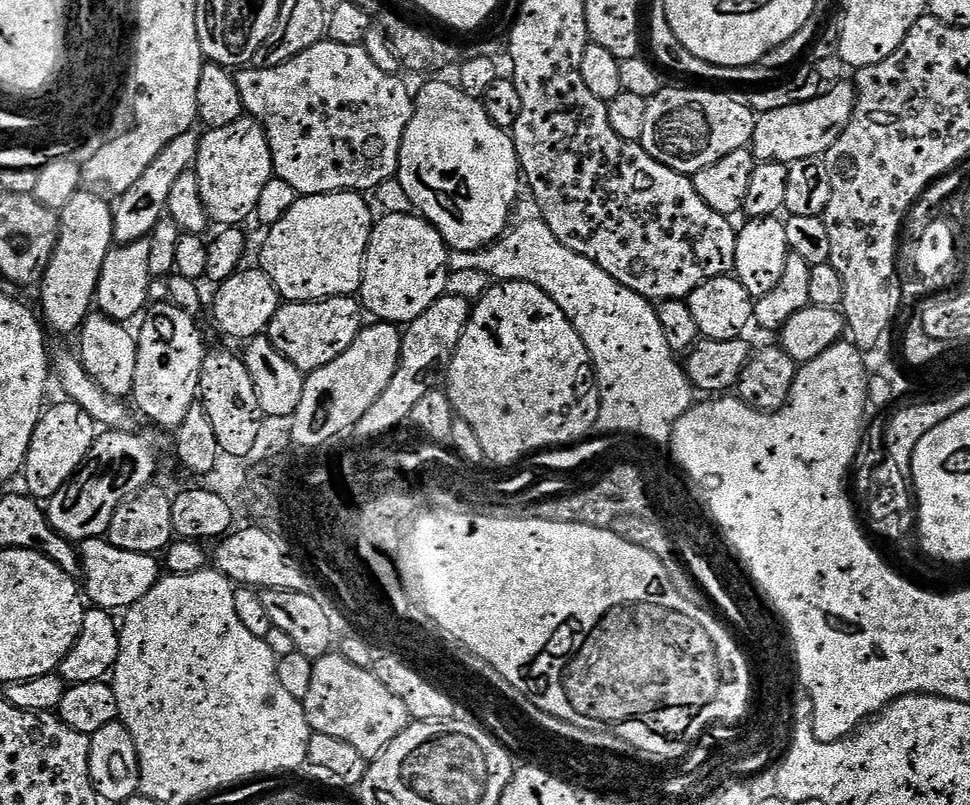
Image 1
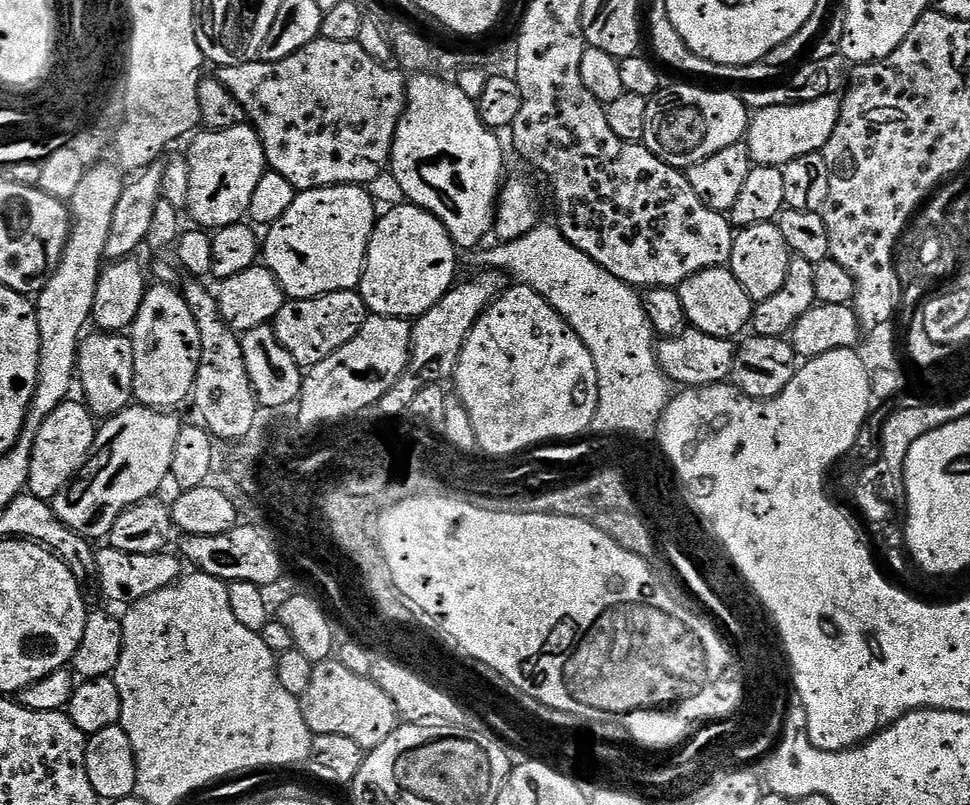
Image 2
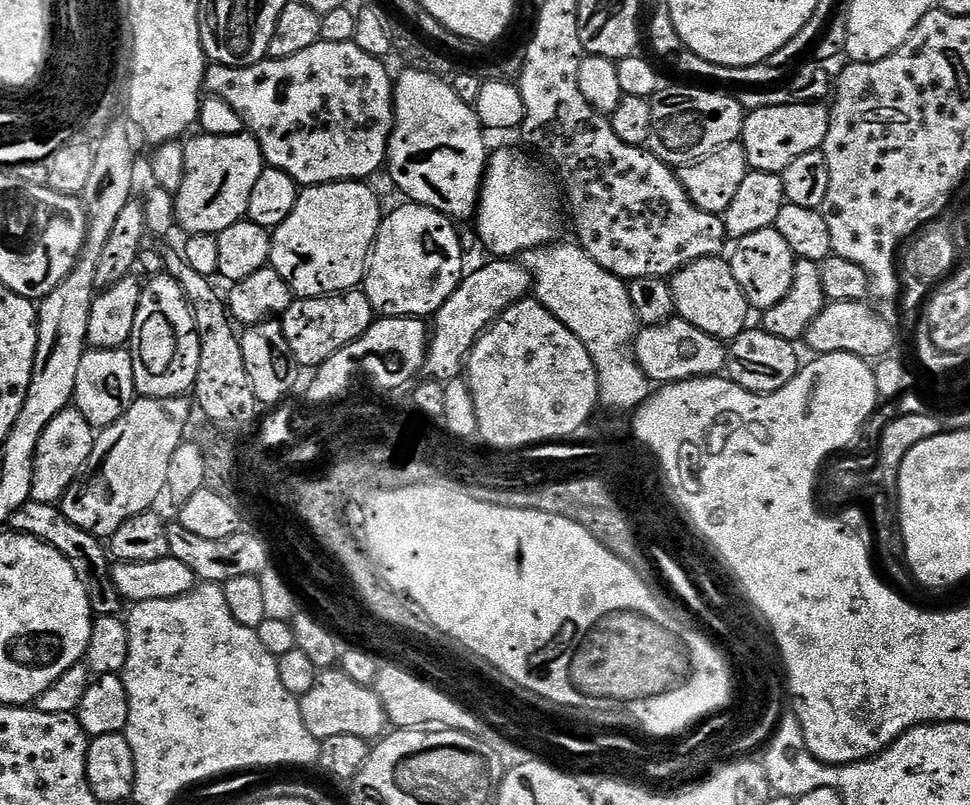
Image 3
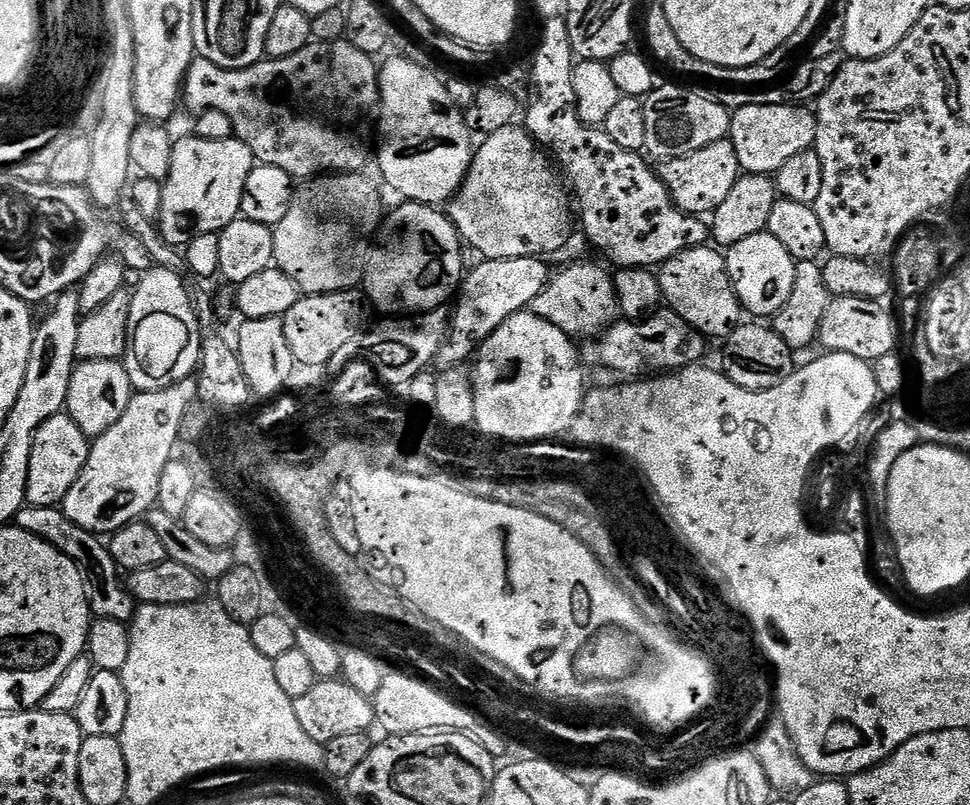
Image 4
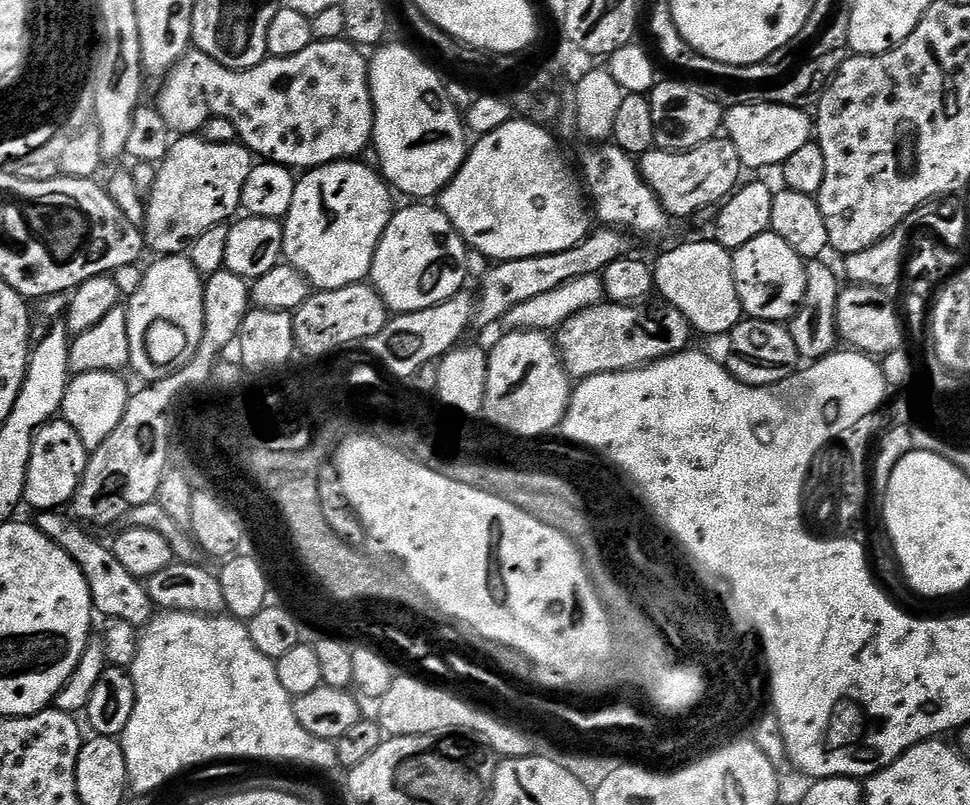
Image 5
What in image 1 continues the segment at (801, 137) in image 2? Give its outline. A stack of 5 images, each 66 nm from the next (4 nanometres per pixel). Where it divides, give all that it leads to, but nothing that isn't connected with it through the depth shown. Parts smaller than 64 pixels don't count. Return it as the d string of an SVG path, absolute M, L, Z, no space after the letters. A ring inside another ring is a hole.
M837 82L829 92L824 92L810 102L794 106L782 106L782 110L770 110L759 113L756 117L754 134L750 145L761 161L776 160L780 164L792 164L802 158L823 156L838 142L842 130L850 122L856 105L855 83Z

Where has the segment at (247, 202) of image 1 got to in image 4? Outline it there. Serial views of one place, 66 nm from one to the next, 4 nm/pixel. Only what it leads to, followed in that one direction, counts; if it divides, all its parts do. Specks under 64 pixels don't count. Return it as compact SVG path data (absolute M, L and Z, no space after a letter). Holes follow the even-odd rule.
M188 134L185 140L177 139L172 148L169 174L163 181L158 227L167 244L187 246L195 236L205 236L211 232L219 234L226 226L230 226L230 222L237 220L242 206L242 190L246 190L246 178L250 178L252 173L254 157L250 146L235 138L222 142L206 142L206 138Z

